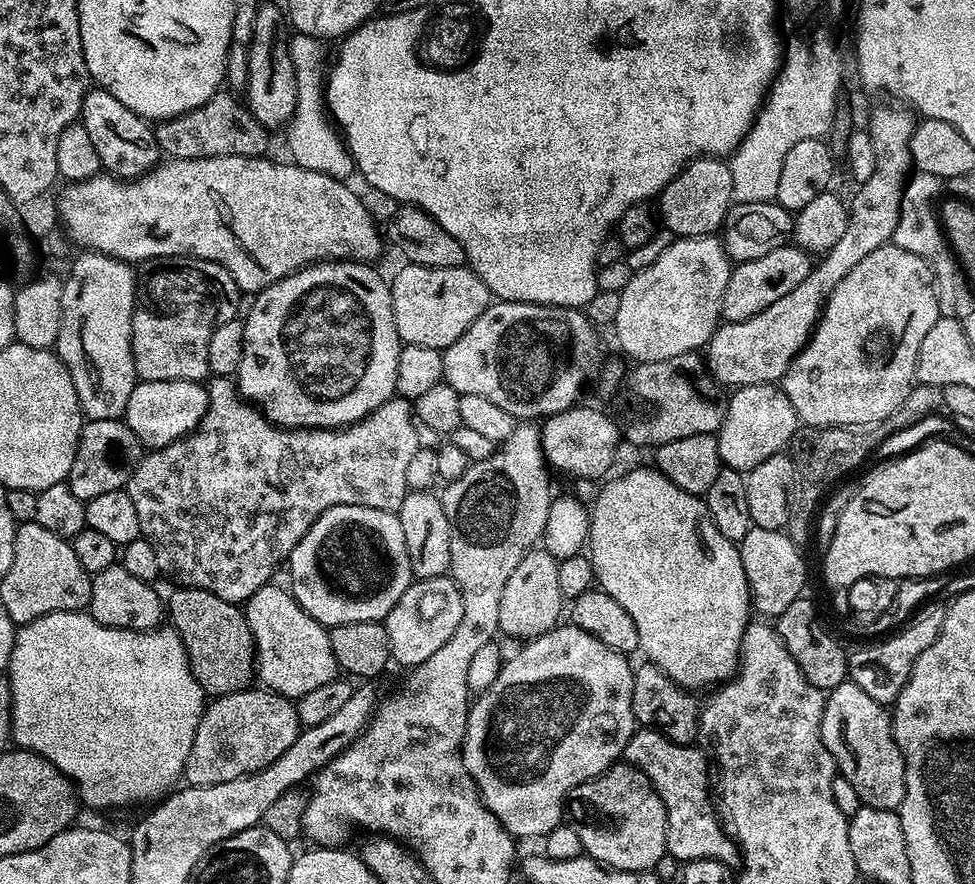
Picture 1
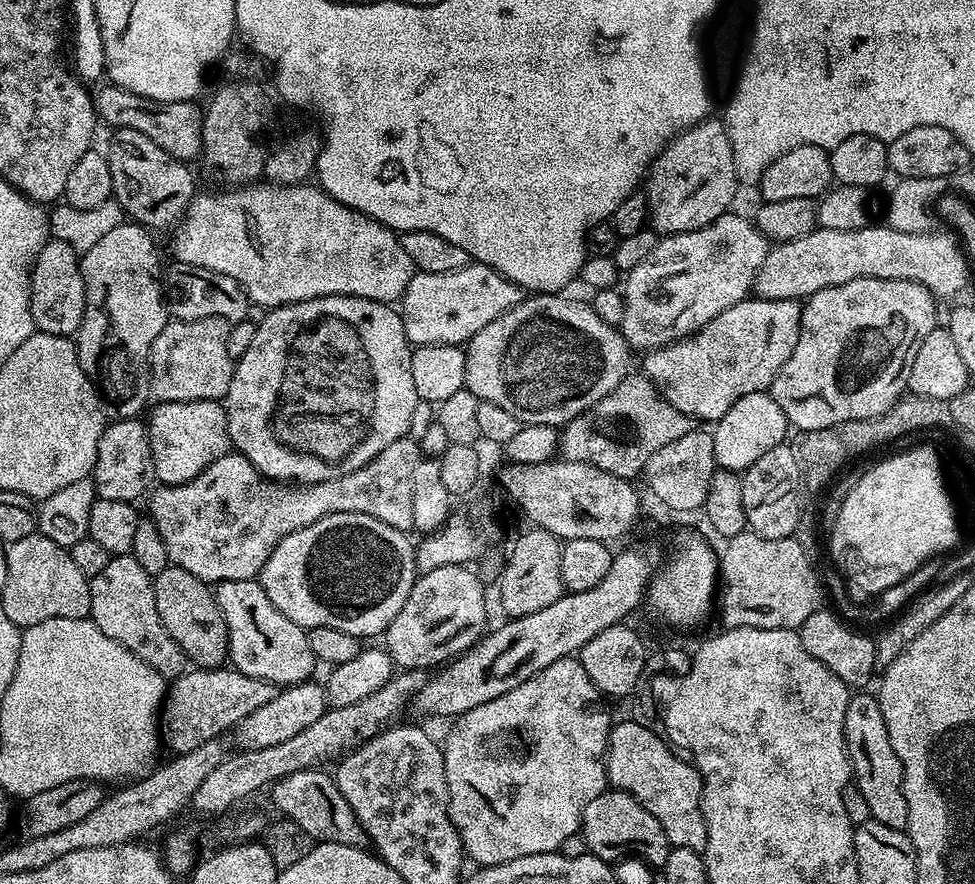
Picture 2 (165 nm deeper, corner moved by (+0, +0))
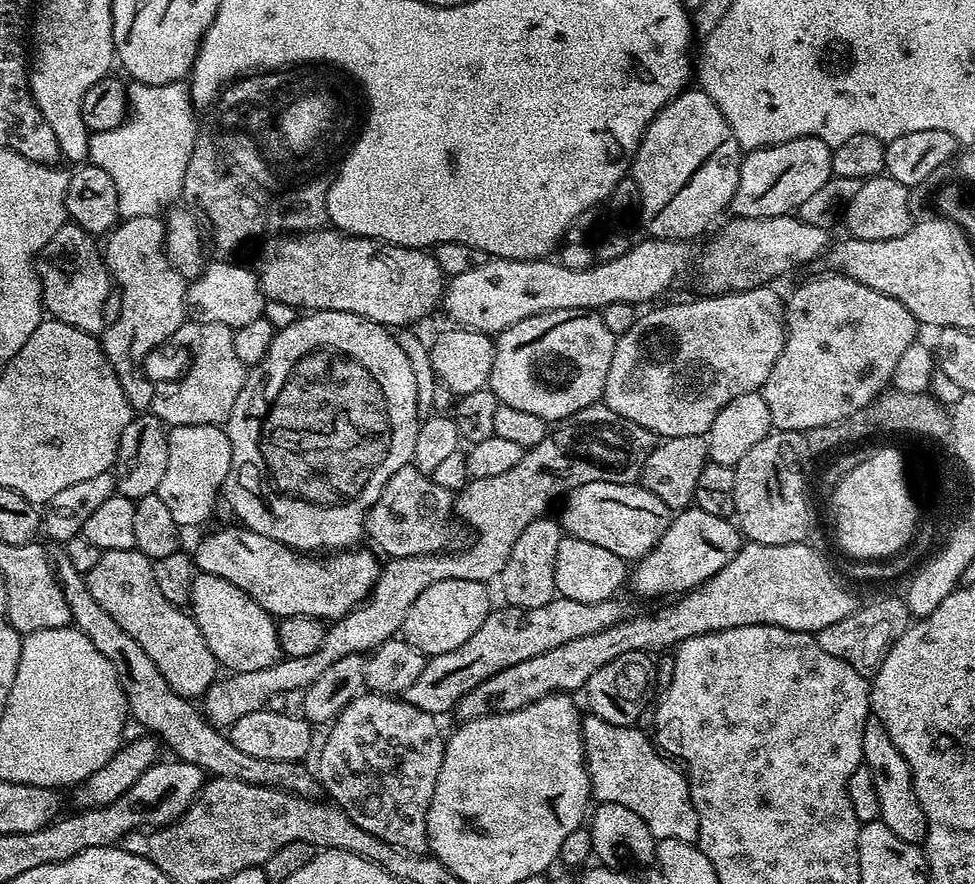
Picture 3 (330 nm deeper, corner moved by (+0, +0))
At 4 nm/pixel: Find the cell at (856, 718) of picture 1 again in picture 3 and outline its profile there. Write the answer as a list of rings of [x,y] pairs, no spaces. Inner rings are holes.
[[[876,716],[868,717],[862,734],[862,750],[864,751],[863,767],[868,768],[870,774],[874,774],[874,790],[878,790],[879,820],[890,826],[890,830],[894,830],[894,834],[898,834],[902,842],[923,845],[928,833],[926,814],[916,797],[910,766],[906,758],[898,754],[898,746],[890,742],[890,734],[886,734],[886,726],[882,726],[882,722]]]

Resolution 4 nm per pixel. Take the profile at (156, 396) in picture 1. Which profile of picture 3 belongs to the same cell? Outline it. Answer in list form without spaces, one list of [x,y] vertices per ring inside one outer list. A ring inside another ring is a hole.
[[[221,425],[168,428],[166,474],[162,474],[162,482],[155,495],[162,498],[162,503],[170,510],[174,522],[178,522],[181,529],[196,528],[211,518],[216,500],[218,504],[221,499],[231,461],[230,438]]]

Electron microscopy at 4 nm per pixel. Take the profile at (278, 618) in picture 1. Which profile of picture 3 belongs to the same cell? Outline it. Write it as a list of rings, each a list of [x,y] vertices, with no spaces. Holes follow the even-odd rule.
[[[197,571],[194,582],[190,586],[188,604],[190,615],[196,621],[198,630],[202,630],[202,638],[206,638],[206,646],[210,646],[217,665],[224,667],[225,664],[228,667],[225,669],[229,673],[262,670],[281,659],[282,653],[276,629],[277,621],[262,606],[258,606],[258,602],[254,602],[254,598],[246,594],[246,590],[238,590],[234,582],[226,582],[226,578],[221,576]]]

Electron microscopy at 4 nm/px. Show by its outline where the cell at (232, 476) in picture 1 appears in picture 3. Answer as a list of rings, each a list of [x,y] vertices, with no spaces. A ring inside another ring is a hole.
[[[409,466],[398,470],[394,474],[394,478],[390,478],[390,482],[382,490],[378,502],[374,502],[374,506],[364,517],[364,531],[367,539],[372,539],[385,552],[385,557],[427,556],[443,553],[449,547],[447,544],[452,540],[452,528],[448,523],[451,520],[454,520],[453,493],[438,486],[438,482],[434,482],[429,473],[419,472],[416,467]]]

